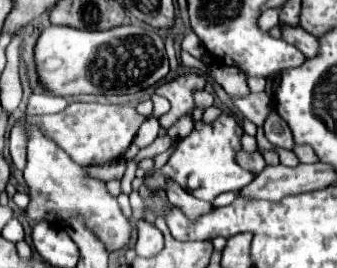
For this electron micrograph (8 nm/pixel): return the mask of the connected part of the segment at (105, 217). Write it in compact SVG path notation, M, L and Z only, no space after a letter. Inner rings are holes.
M26 115L18 117L16 121L22 125L26 137L28 137L28 159L24 167L24 179L28 183L28 193L30 193L30 205L26 207L26 213L34 221L42 219L56 219L64 221L74 213L80 213L86 221L86 225L102 237L104 245L108 251L122 251L130 243L130 233L134 227L130 221L122 215L118 201L106 191L106 185L98 179L92 179L86 175L86 171L76 165L50 137L42 133L40 127L34 123L24 121Z

